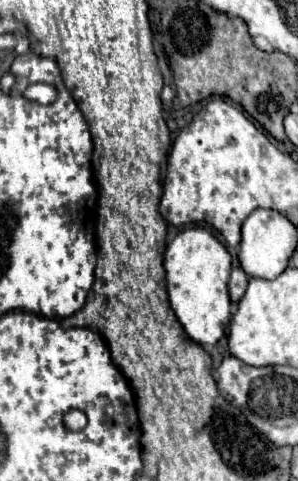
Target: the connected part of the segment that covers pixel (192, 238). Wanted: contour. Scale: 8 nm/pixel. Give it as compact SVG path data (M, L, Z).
M199 225L184 227L164 252L166 290L170 296L170 306L186 334L200 346L216 344L230 324L230 268L232 258L228 250Z

